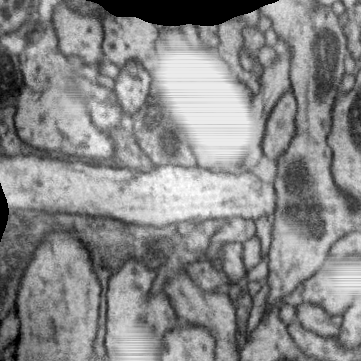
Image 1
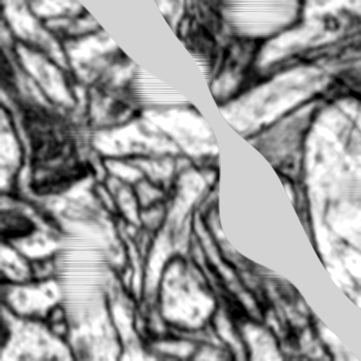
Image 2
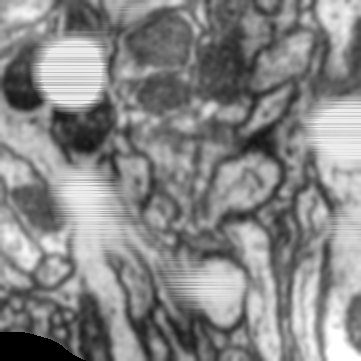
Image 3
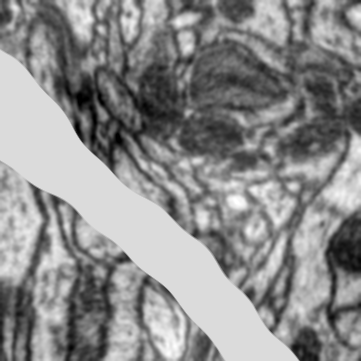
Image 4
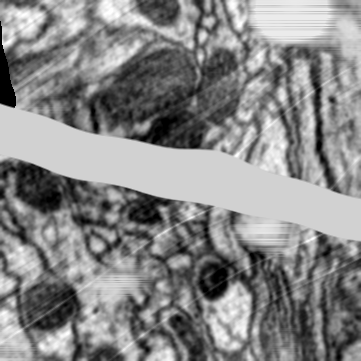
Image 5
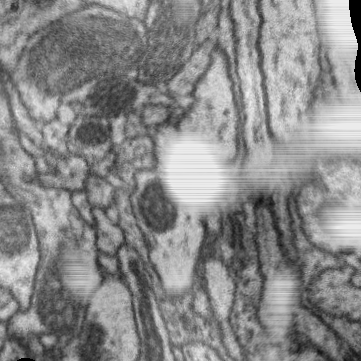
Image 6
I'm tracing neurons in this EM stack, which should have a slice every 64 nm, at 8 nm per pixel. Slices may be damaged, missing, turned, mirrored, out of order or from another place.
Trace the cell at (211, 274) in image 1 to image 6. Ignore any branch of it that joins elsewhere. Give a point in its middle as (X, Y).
(100, 193)

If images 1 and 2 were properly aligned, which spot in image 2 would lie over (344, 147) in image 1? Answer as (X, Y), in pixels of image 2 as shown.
(0, 126)

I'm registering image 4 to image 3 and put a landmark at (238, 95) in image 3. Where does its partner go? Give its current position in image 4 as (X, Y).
(145, 131)

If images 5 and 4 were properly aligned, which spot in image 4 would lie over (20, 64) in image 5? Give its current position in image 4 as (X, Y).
(360, 53)

